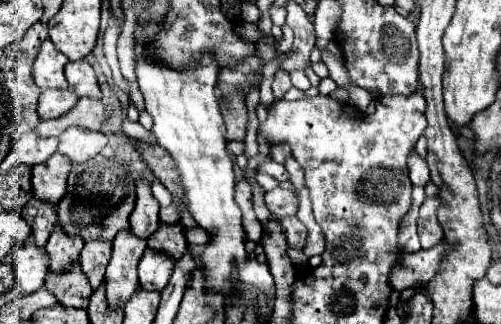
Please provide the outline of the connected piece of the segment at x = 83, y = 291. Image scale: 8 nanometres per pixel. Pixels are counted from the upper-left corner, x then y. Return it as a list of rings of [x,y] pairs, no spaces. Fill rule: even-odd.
[[[78,262],[68,274],[48,274],[44,288],[50,290],[62,306],[70,308],[88,308],[88,298],[92,294],[92,286],[88,286],[88,278],[84,278]]]

